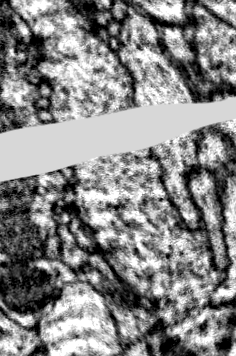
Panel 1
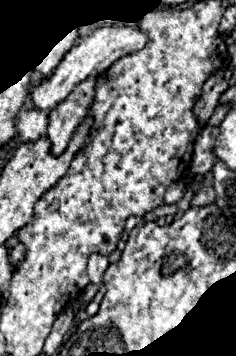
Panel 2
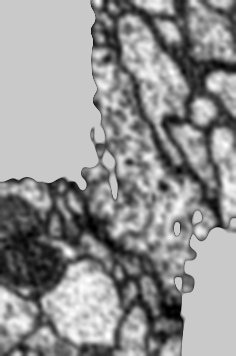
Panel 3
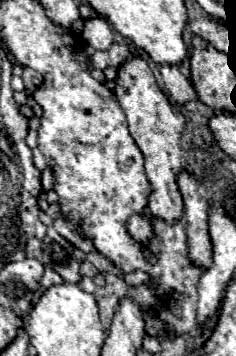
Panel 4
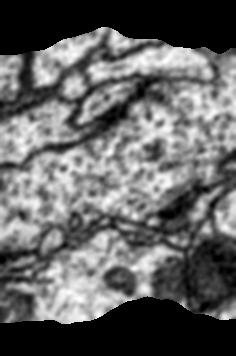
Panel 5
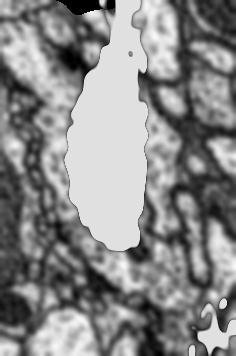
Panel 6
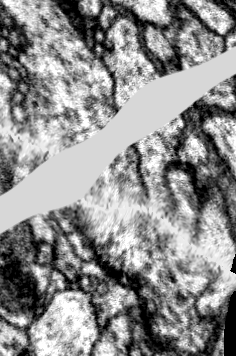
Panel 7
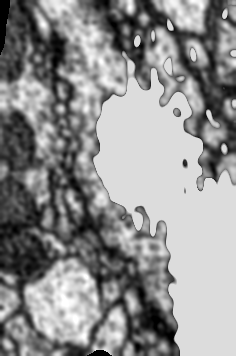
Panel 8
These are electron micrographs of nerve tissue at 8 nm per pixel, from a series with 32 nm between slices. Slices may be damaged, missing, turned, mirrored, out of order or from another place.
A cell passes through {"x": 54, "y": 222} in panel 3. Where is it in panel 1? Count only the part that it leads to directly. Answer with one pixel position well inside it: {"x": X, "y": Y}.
{"x": 52, "y": 245}

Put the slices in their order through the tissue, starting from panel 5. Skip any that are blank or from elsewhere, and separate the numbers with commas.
5, 2, 3, 8, 1, 7, 6, 4

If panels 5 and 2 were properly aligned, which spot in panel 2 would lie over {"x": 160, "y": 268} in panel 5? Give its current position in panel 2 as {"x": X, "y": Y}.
{"x": 203, "y": 230}

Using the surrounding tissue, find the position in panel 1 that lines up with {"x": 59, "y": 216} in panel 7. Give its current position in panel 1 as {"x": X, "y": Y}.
{"x": 59, "y": 211}

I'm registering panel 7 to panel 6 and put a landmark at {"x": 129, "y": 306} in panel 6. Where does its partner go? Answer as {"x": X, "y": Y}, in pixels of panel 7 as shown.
{"x": 128, "y": 285}

